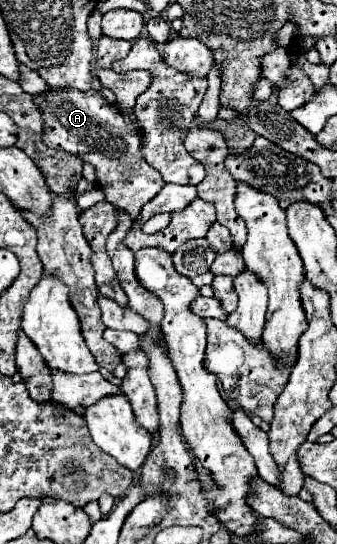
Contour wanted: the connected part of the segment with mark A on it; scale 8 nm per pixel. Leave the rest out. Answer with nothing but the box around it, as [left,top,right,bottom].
[33,87,165,221]

